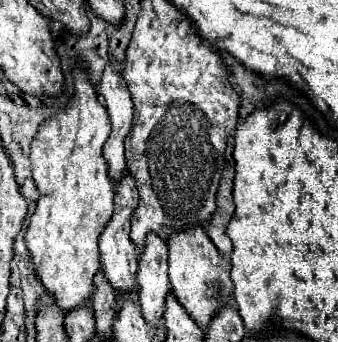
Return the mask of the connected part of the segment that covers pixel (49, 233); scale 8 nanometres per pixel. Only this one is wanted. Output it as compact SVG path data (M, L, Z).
M84 65L74 69L76 93L52 119L44 121L32 143L32 173L40 199L26 231L26 247L42 287L64 311L86 305L94 291L94 275L102 269L98 237L114 211L114 187L104 167L102 145L108 139L108 113L88 81Z

